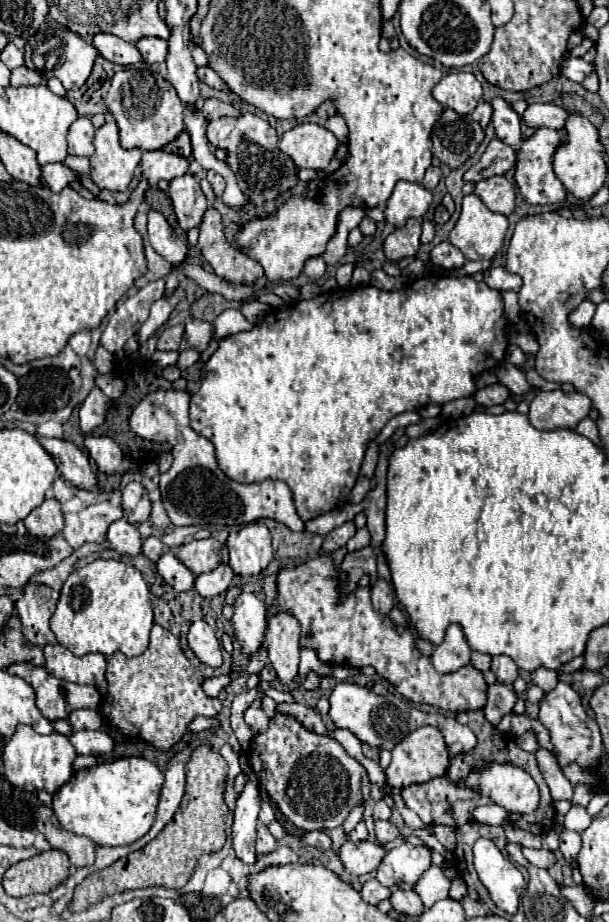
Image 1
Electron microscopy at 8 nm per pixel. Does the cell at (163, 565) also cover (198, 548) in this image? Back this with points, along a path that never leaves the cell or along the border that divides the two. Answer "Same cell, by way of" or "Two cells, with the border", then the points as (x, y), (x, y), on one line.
Two cells, with the border (175, 551), (176, 556), (183, 562), (183, 565), (185, 565), (187, 569), (190, 569), (196, 576)

